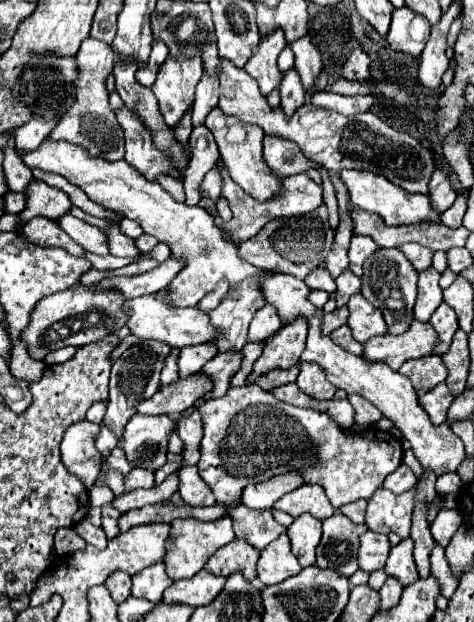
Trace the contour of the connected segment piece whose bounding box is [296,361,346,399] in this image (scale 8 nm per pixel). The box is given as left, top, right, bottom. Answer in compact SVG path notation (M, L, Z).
M300 361L300 375L298 375L298 387L314 397L314 399L344 399L346 393L336 389L326 377L324 371L316 363Z

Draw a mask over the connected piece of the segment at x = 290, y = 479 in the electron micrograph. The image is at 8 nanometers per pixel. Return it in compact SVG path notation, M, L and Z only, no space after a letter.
M282 473L278 477L272 477L270 481L258 485L246 485L242 493L242 503L252 509L270 509L274 501L278 501L292 489L300 487L302 483L304 483L302 473Z

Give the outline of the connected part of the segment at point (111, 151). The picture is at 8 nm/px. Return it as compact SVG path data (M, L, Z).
M88 37L82 43L76 55L78 79L74 81L74 105L62 115L60 123L50 133L52 141L62 139L68 143L76 143L80 147L86 147L86 151L92 156L104 157L106 161L123 159L125 154L124 130L120 127L114 111L108 105L108 89L106 89L106 77L112 71L114 57L116 53L104 41Z

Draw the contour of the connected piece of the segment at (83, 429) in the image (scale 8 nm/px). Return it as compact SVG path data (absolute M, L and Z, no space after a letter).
M80 421L72 425L62 439L62 463L78 477L86 489L92 489L100 473L100 453L94 447L94 437L98 435L98 425L90 421Z

